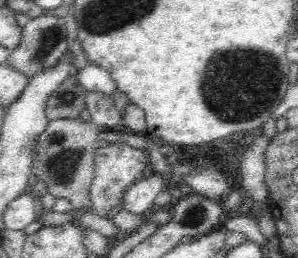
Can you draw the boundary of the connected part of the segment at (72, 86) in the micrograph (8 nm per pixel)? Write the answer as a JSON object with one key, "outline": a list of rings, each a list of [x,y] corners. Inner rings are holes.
{"outline":[[[75,74],[68,76],[55,93],[48,100],[46,117],[49,121],[60,118],[79,118],[81,112],[86,108],[87,90],[80,85],[77,76]]]}

